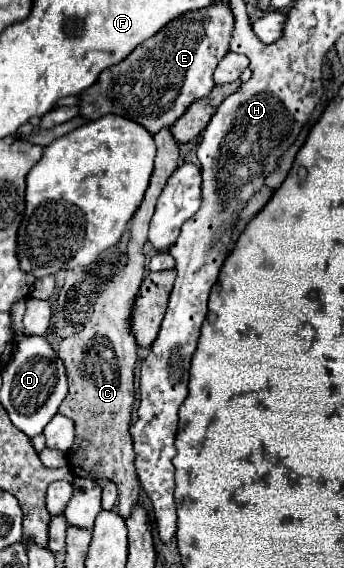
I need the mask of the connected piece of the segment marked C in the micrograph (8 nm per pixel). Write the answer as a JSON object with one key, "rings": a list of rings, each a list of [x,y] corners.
{"rings":[[[169,129],[159,131],[159,135],[155,135],[155,145],[157,155],[151,183],[145,191],[141,207],[131,219],[129,263],[117,277],[111,279],[103,295],[97,299],[95,311],[85,329],[77,335],[63,339],[57,349],[57,357],[65,365],[69,383],[69,393],[63,399],[59,413],[75,423],[75,443],[67,451],[67,463],[77,477],[107,477],[109,481],[113,481],[119,491],[121,517],[127,517],[131,513],[131,507],[137,503],[139,497],[139,481],[133,465],[135,451],[129,435],[131,407],[135,399],[133,369],[137,361],[137,345],[129,329],[131,301],[135,301],[135,291],[141,287],[141,281],[145,277],[145,257],[141,249],[147,241],[147,229],[155,211],[157,197],[161,195],[167,179],[175,171],[179,159],[179,145],[171,137]]]}

